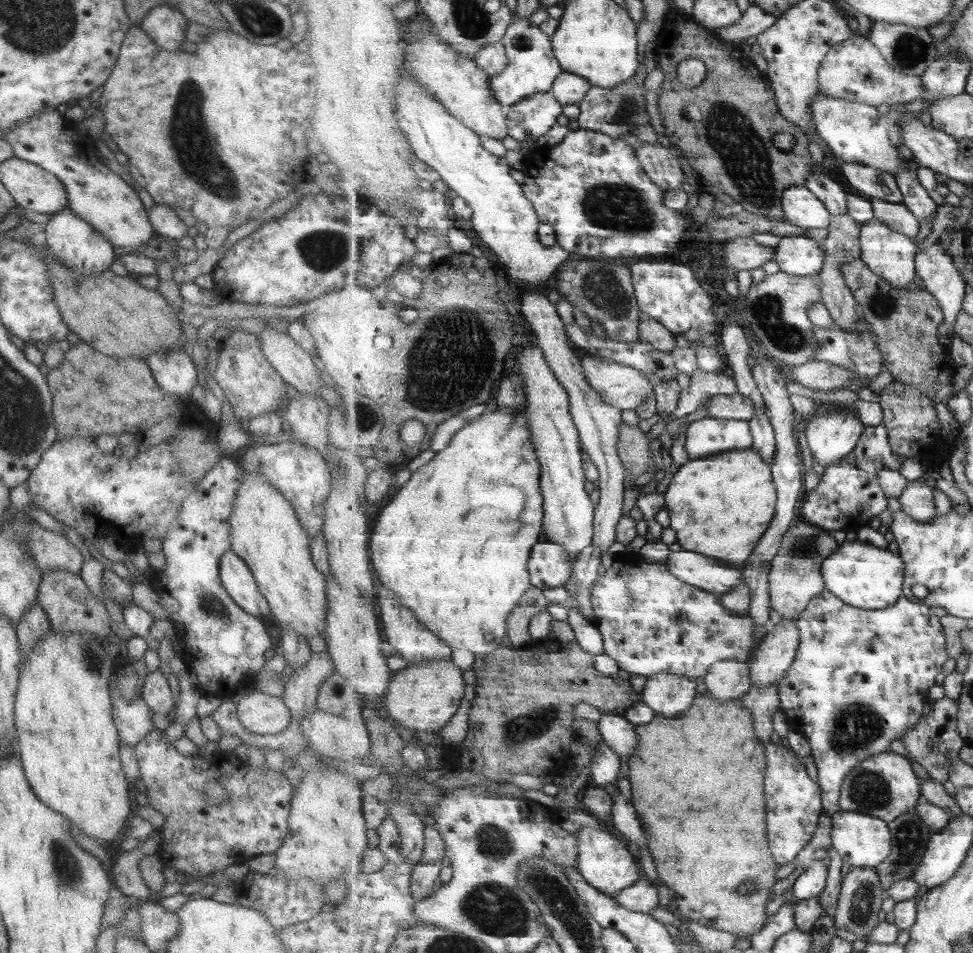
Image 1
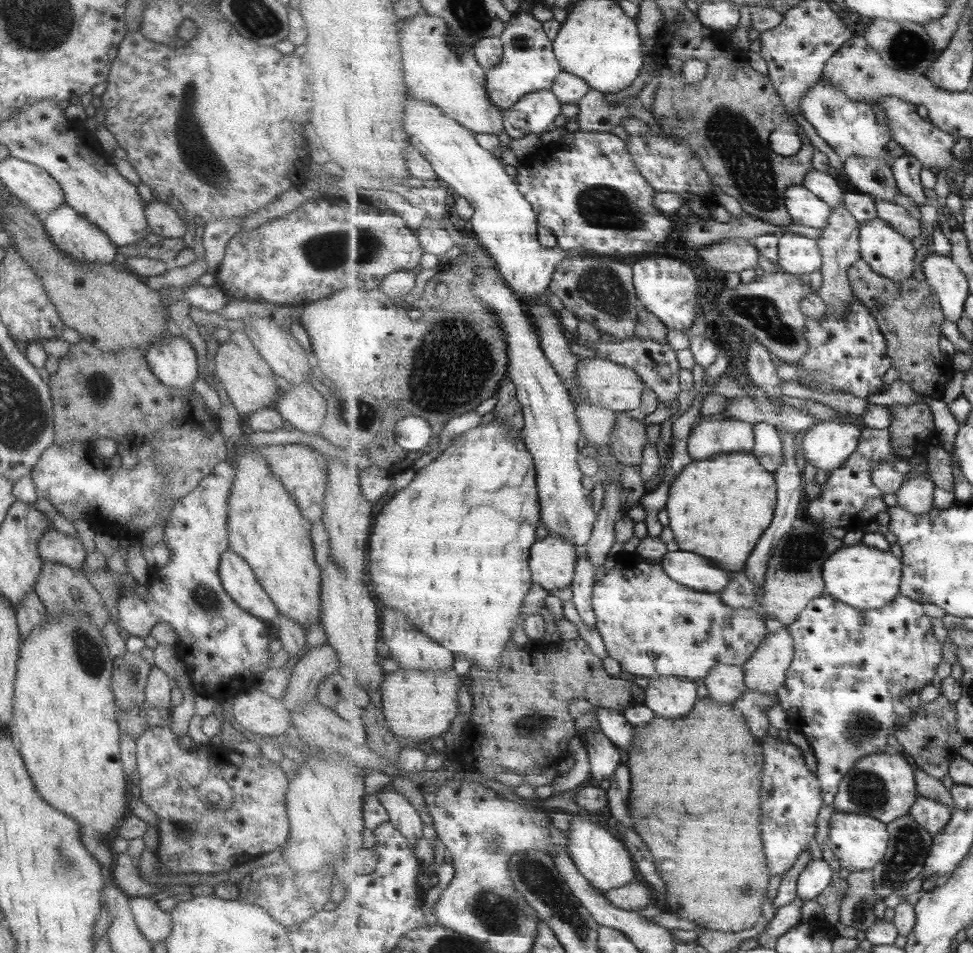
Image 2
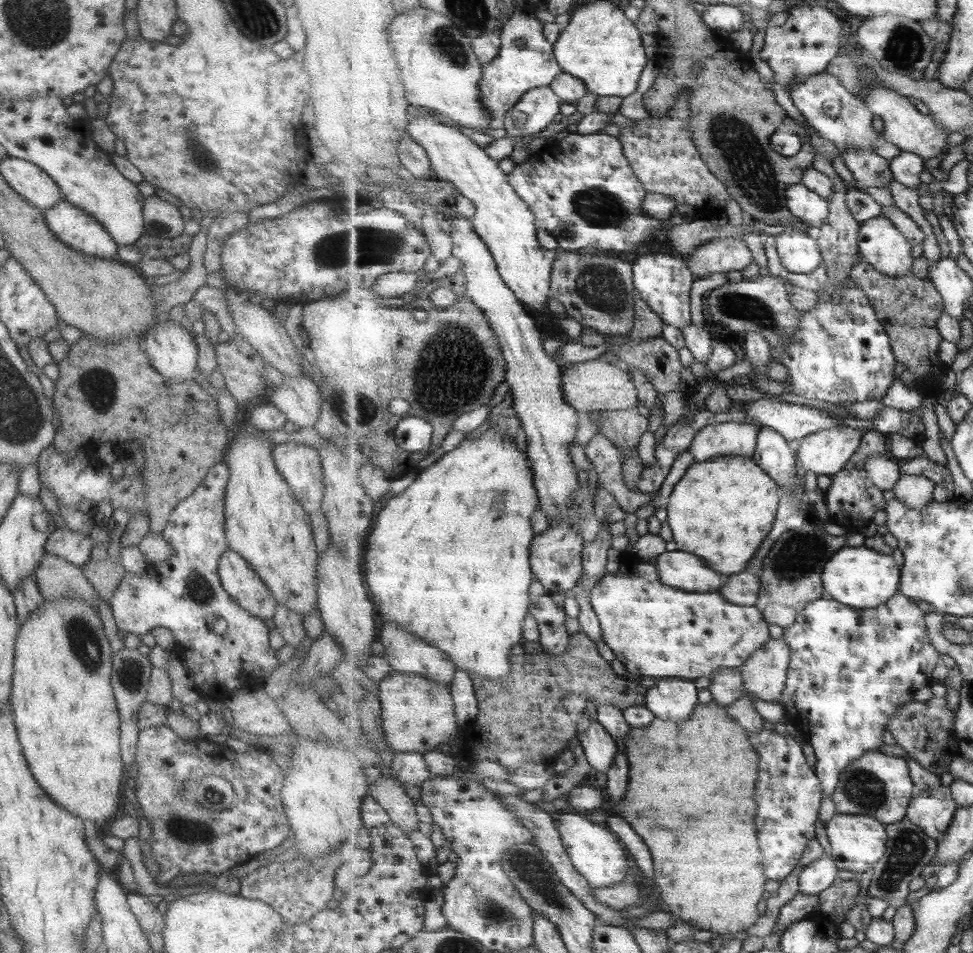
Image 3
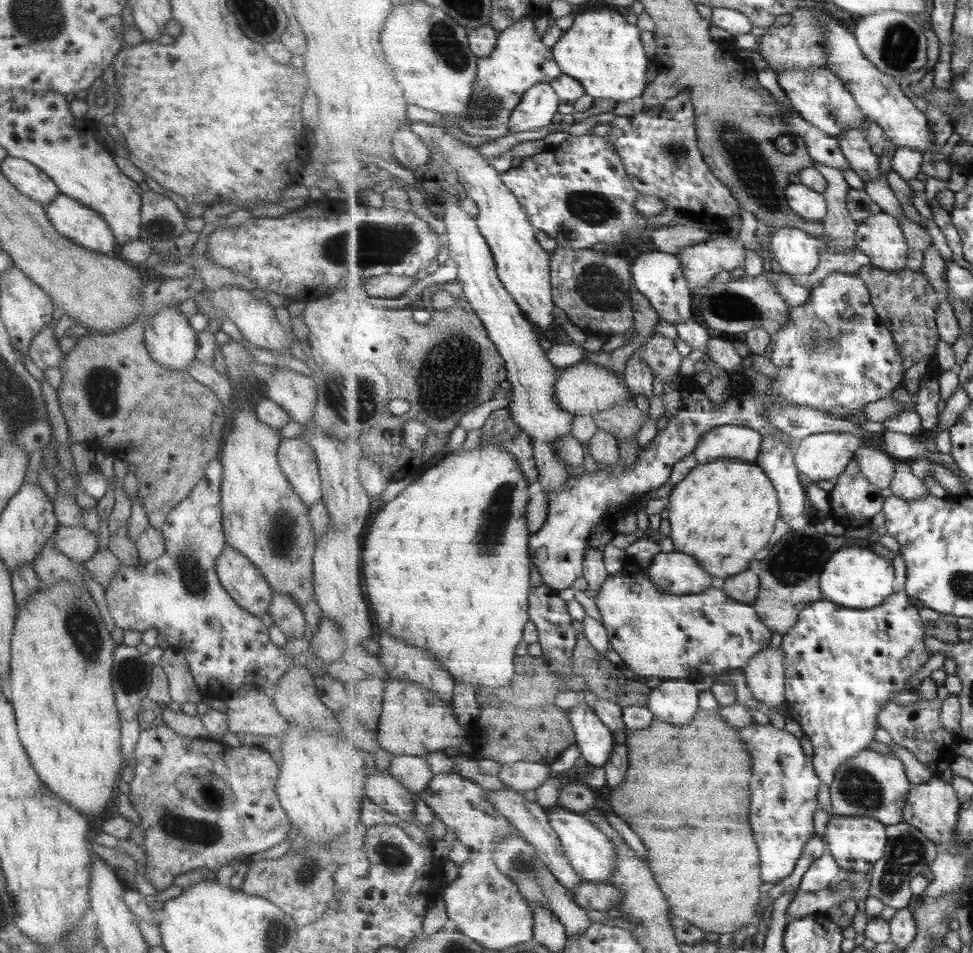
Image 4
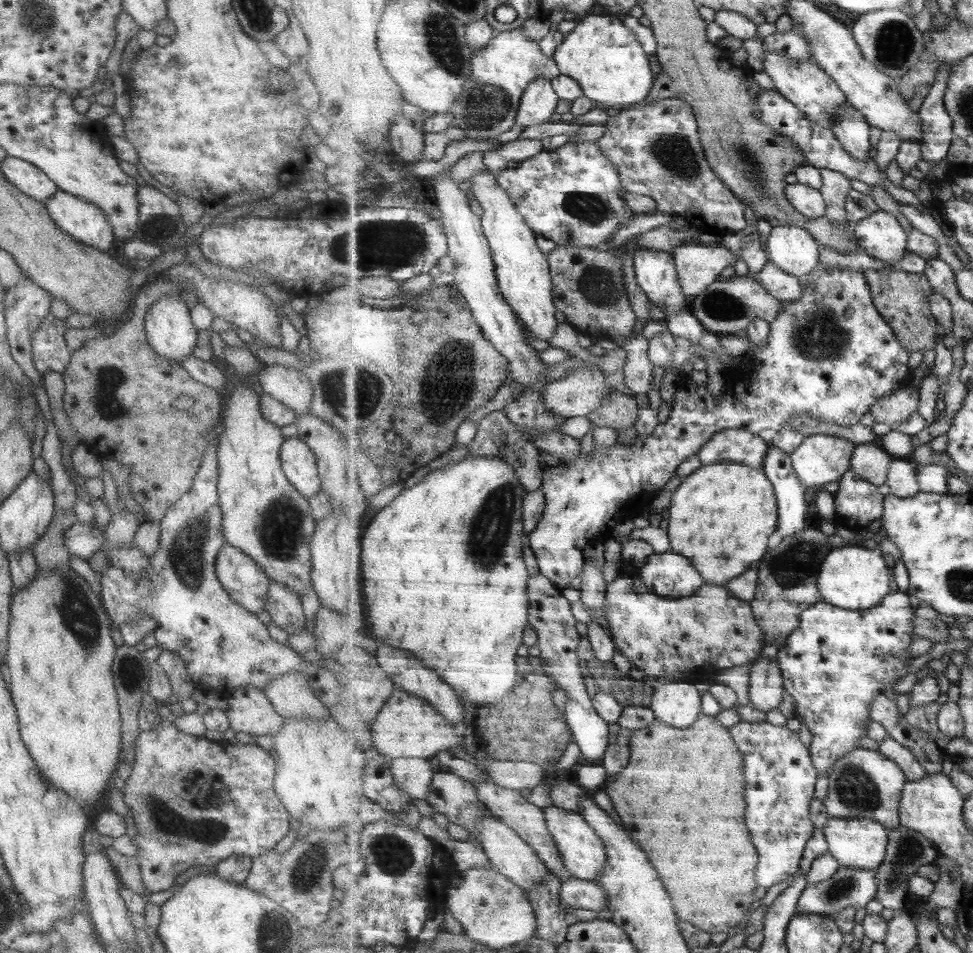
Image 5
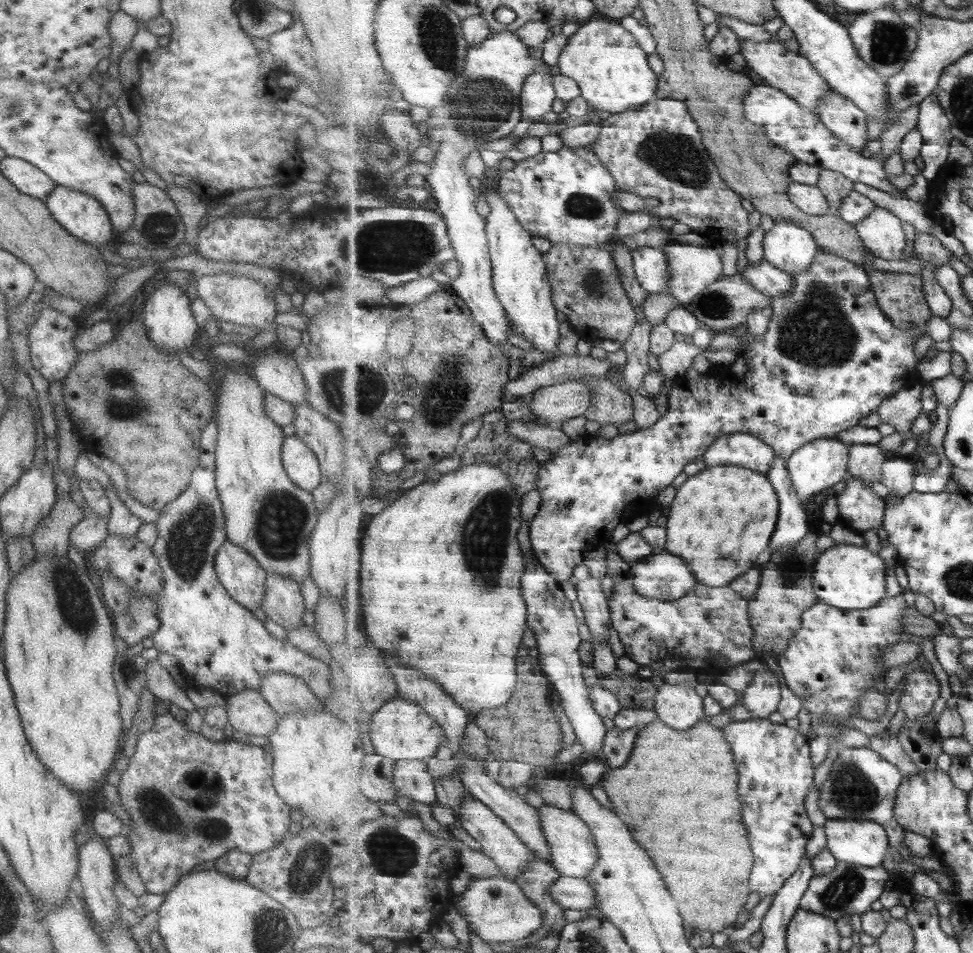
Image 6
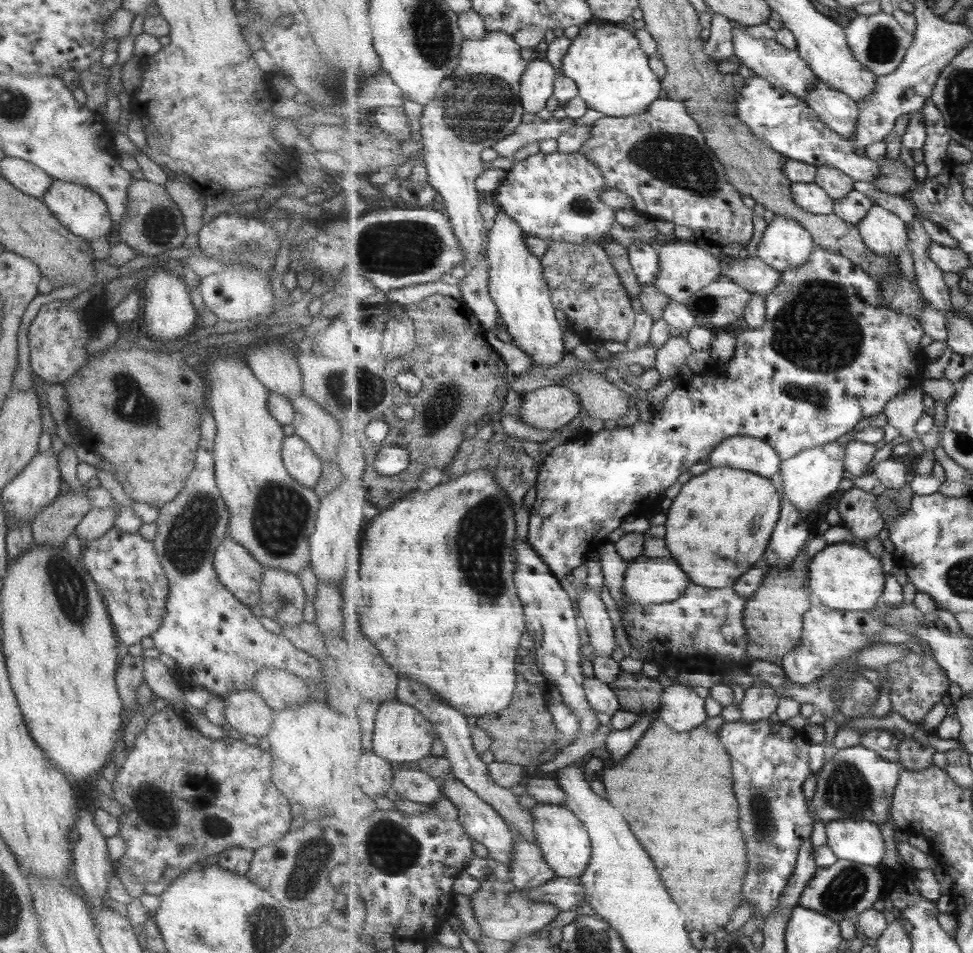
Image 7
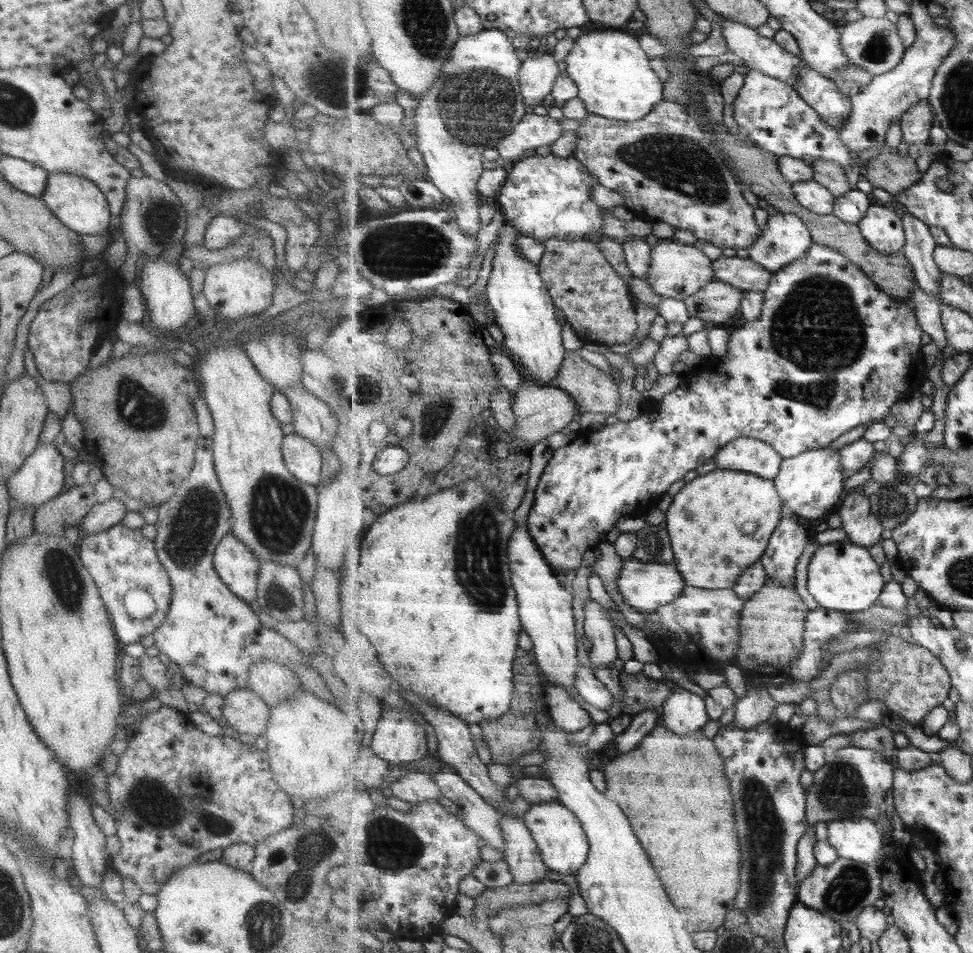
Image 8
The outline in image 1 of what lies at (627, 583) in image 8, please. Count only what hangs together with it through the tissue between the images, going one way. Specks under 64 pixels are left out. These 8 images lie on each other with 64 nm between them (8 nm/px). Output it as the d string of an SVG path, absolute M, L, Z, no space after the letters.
M687 550L672 553L666 565L675 578L717 596L731 593L744 580L744 574L737 567L721 564L719 559Z

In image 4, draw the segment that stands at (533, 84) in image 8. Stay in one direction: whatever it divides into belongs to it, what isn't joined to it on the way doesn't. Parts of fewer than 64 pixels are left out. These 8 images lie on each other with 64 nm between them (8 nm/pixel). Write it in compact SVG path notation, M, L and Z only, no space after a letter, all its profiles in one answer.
M549 83L529 89L511 116L508 128L511 133L539 130L557 124L562 99Z

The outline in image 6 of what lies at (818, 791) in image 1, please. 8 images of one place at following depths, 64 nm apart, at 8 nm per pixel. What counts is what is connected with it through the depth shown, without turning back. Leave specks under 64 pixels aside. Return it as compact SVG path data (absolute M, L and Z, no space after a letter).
M747 719L733 721L723 728L727 740L731 743L736 756L738 771L741 774L739 792L745 798L745 822L756 863L750 878L752 891L761 895L761 899L773 894L773 898L802 865L809 838L813 836L815 824L809 820L805 810L805 798L815 782L815 765L812 759L809 741L799 734L796 728L782 724L773 724L769 719Z

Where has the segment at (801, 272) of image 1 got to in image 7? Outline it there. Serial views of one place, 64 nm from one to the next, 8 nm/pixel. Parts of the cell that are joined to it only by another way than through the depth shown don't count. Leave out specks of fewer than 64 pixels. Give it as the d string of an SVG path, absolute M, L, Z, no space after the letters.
M787 214L775 215L761 242L758 257L782 273L809 262L817 245L811 231Z

